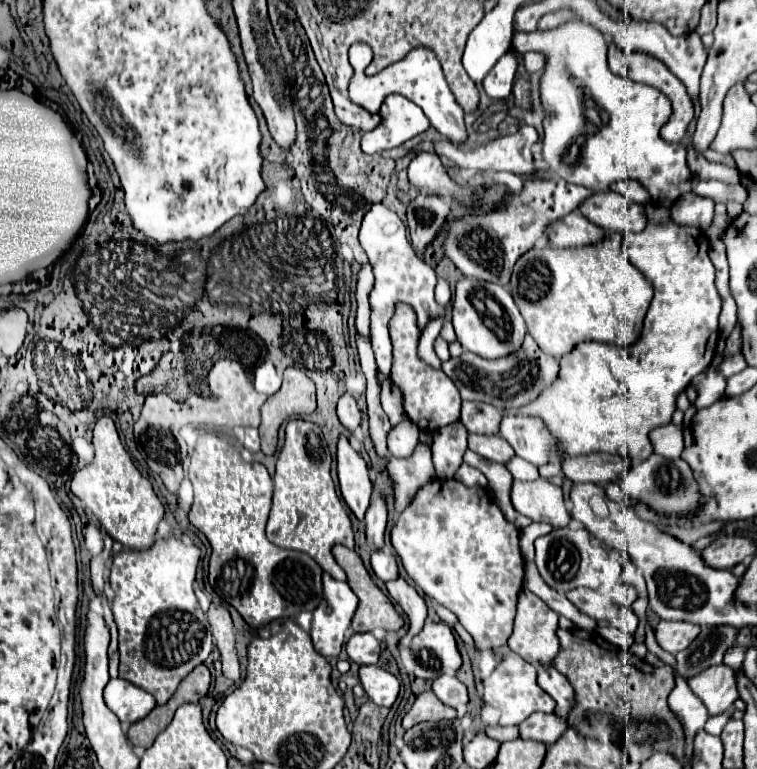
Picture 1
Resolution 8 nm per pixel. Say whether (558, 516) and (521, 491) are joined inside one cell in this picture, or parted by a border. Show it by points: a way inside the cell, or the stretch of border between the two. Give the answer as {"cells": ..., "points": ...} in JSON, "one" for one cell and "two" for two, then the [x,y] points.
{"cells":"one","points":[[537,500]]}

